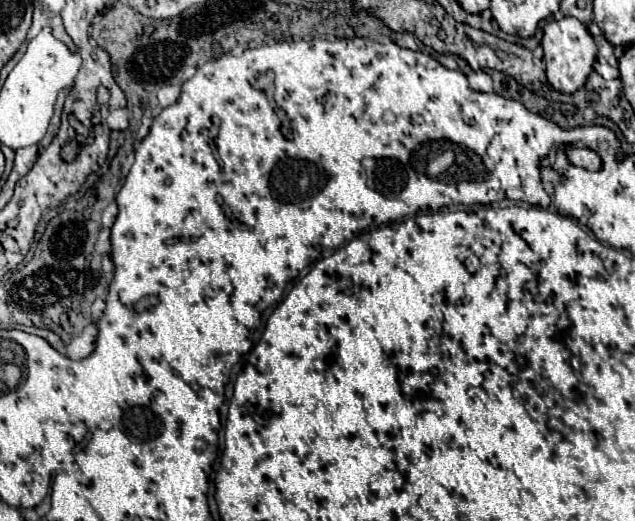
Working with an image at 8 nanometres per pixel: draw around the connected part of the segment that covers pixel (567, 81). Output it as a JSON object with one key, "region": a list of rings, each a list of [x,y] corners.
{"region":[[[563,17],[559,21],[553,19],[543,27],[541,47],[545,51],[543,61],[545,61],[547,81],[551,83],[551,87],[561,93],[575,93],[577,89],[581,89],[587,75],[593,71],[593,61],[597,55],[597,45],[587,27],[573,17]]]}

